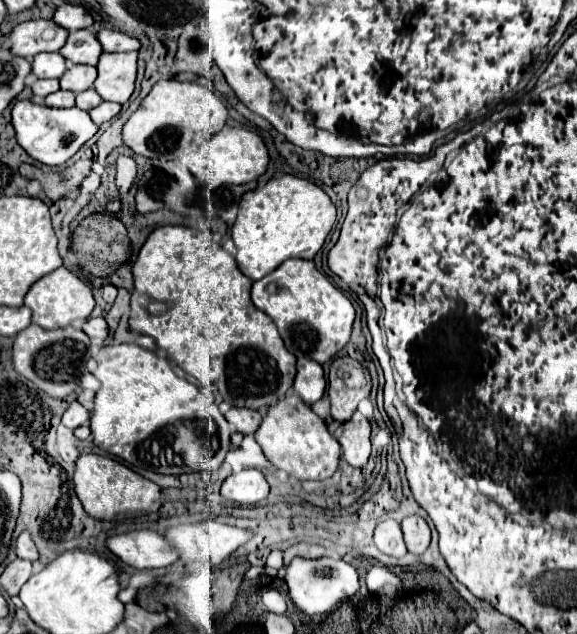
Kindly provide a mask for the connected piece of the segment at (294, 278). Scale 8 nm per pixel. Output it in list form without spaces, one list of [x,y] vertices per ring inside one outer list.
[[[287,259],[279,269],[255,281],[253,303],[275,321],[287,351],[295,357],[311,357],[323,365],[349,341],[355,309],[351,301],[337,287],[333,287],[323,273],[317,271],[313,261]]]

